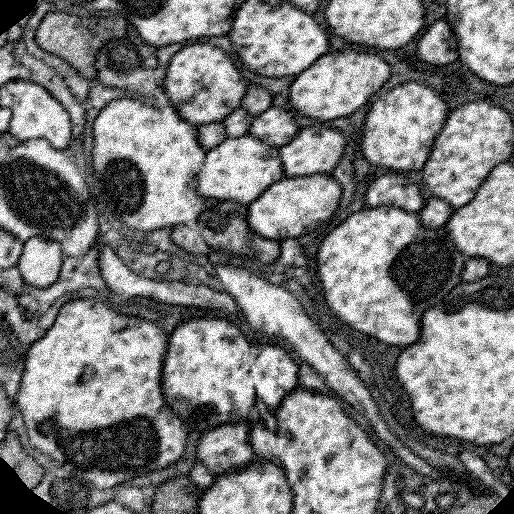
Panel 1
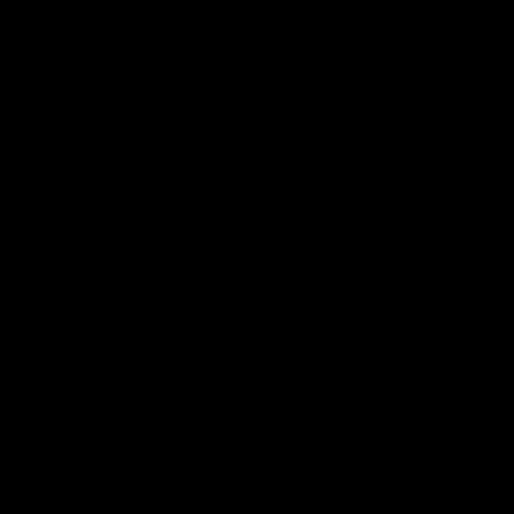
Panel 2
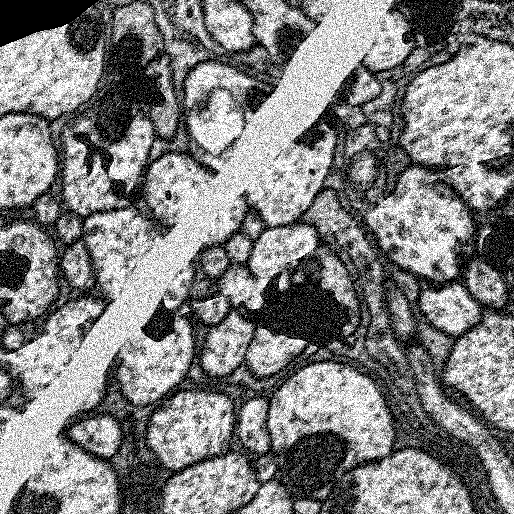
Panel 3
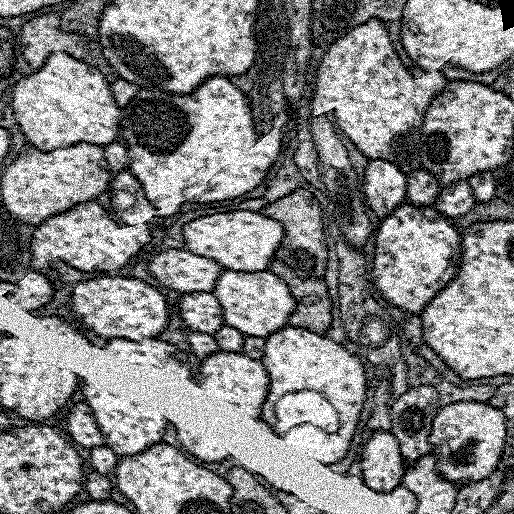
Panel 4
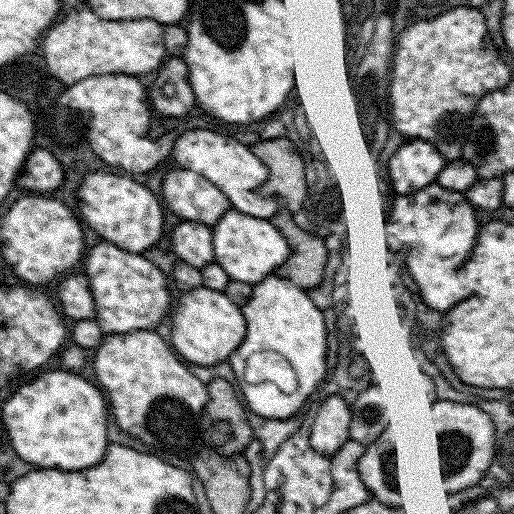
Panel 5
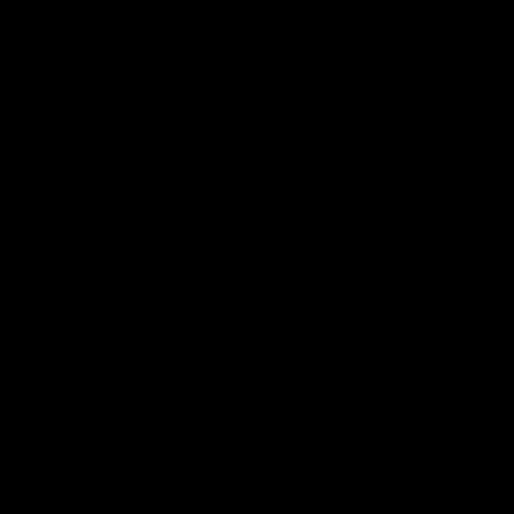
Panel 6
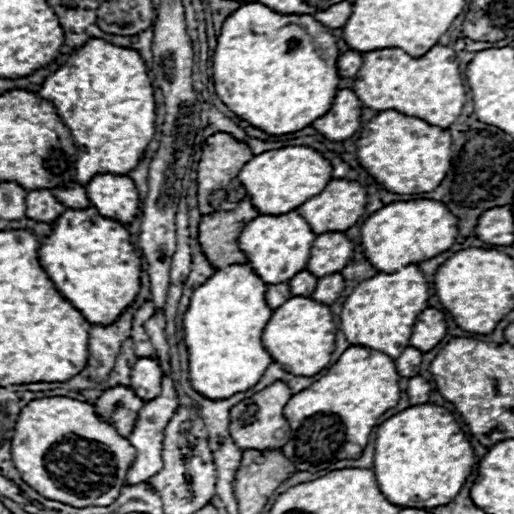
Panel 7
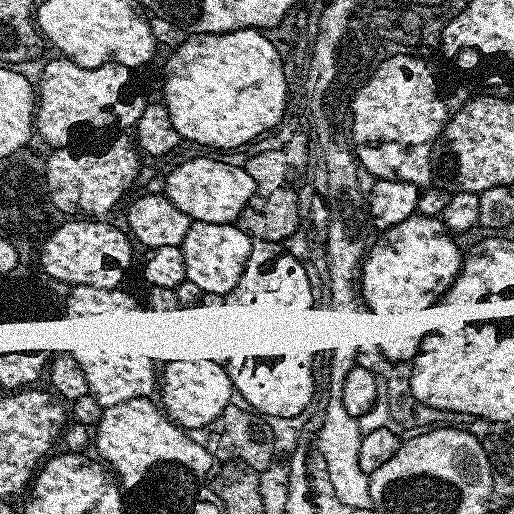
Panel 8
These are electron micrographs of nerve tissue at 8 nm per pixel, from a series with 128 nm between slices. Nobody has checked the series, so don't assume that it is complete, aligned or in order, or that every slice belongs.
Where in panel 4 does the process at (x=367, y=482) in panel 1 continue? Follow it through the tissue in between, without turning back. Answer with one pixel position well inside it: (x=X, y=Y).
(x=364, y=89)

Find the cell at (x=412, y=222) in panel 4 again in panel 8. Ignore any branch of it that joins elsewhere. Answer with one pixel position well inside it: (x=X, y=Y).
(x=411, y=267)

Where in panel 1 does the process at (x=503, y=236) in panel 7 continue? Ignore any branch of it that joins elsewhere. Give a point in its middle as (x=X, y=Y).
(x=437, y=47)

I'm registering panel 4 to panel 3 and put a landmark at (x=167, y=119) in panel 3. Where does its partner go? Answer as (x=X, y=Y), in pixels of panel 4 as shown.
(x=249, y=487)

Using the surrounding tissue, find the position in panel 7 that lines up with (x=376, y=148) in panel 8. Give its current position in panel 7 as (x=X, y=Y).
(x=134, y=153)

